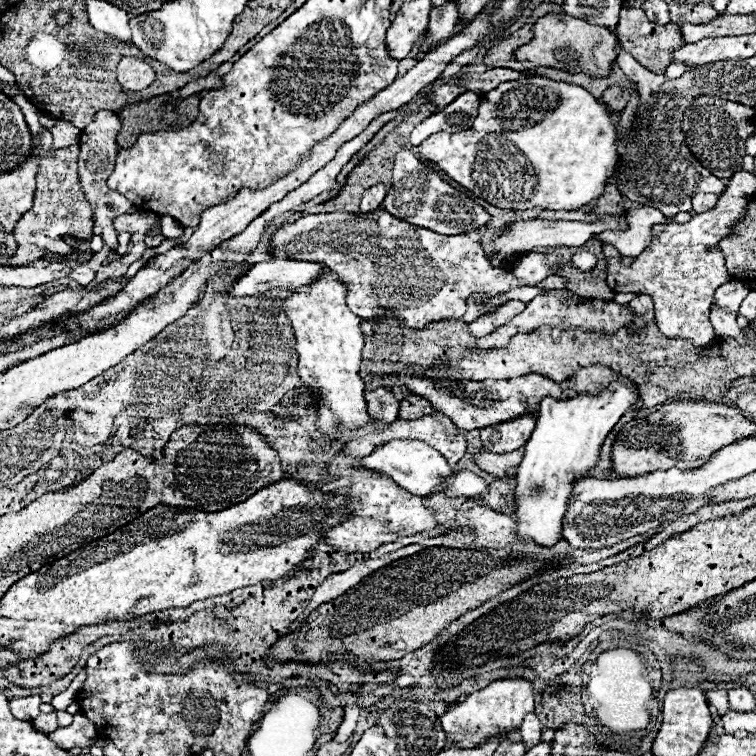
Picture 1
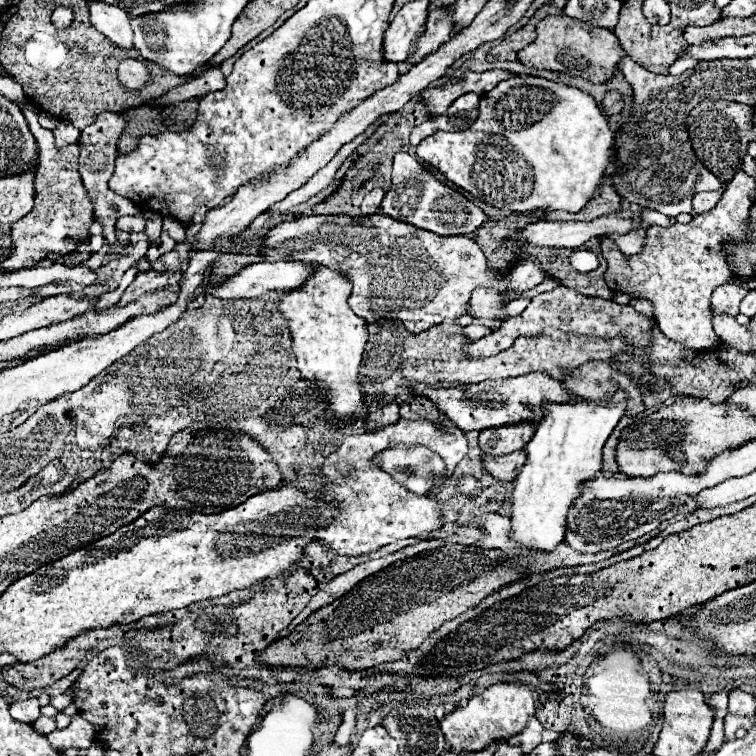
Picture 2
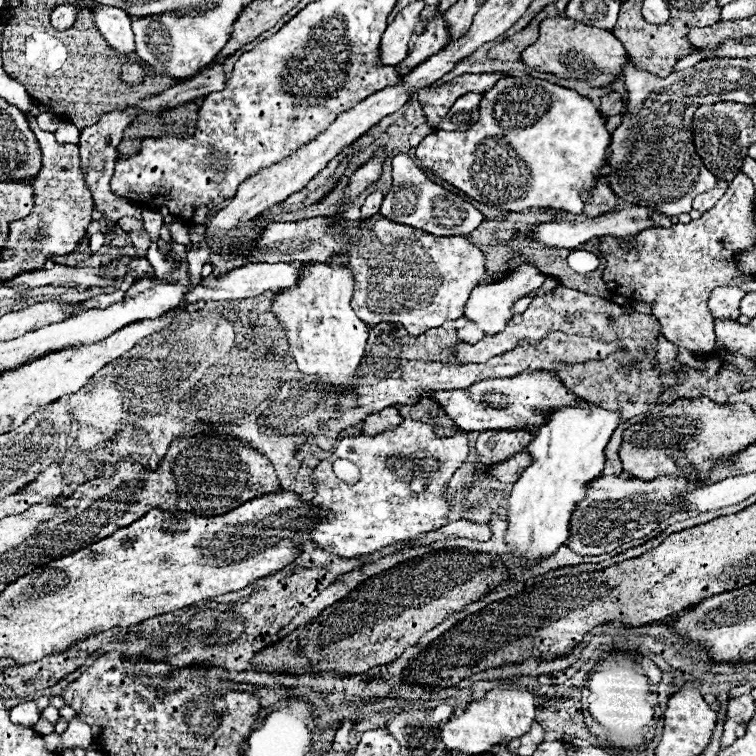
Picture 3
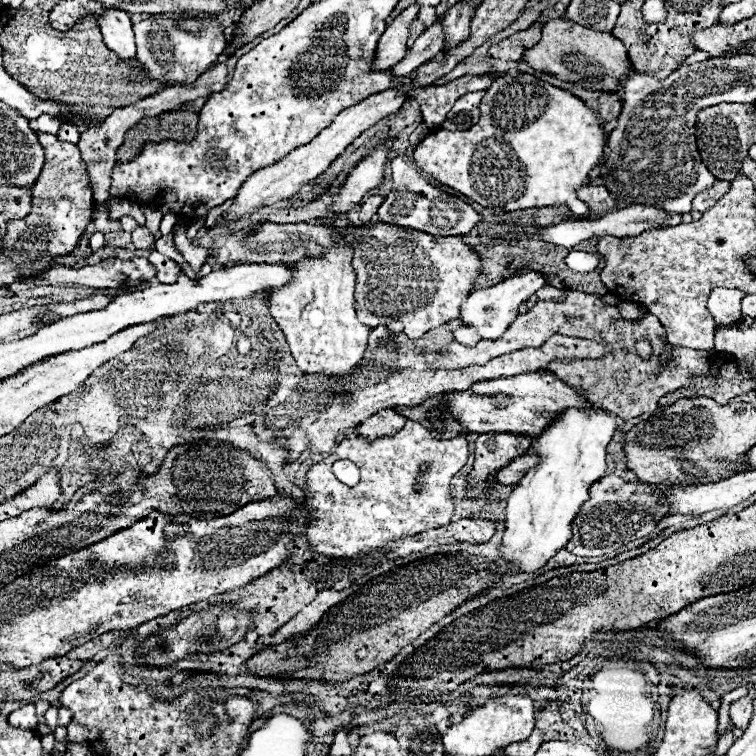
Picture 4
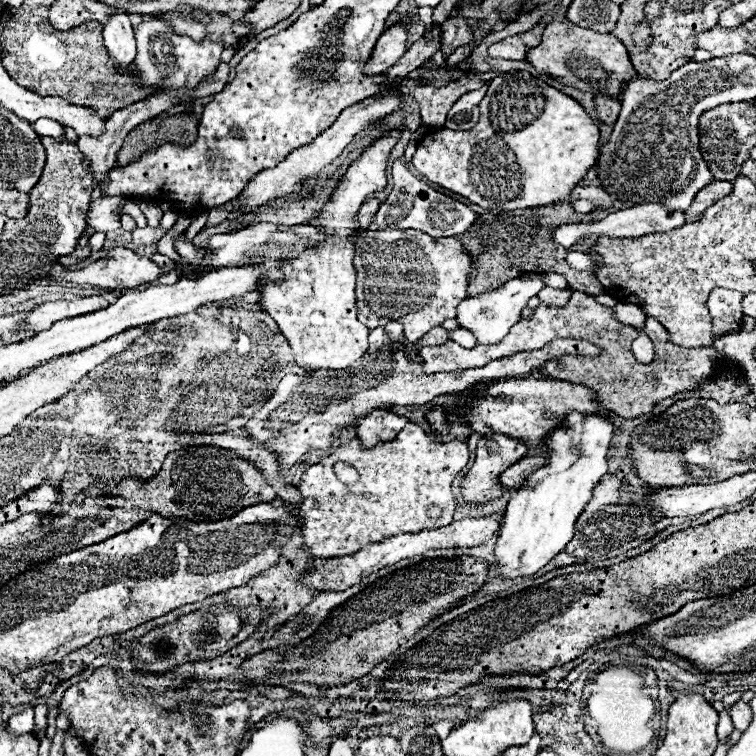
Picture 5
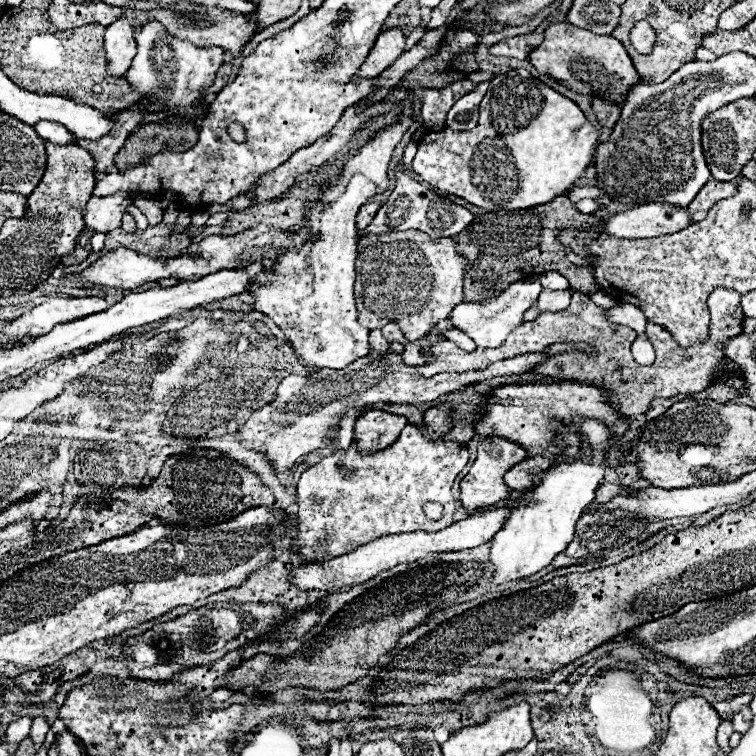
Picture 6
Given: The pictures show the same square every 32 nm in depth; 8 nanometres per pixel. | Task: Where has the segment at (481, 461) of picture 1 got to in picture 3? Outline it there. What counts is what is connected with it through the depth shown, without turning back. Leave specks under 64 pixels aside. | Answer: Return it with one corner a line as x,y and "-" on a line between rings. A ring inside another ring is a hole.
522,452
522,454
508,458
504,464
494,466
490,470
490,474
504,484
514,484
514,480
518,480
518,476
522,474
522,468
526,468
526,464
530,464
530,456
528,456
528,452

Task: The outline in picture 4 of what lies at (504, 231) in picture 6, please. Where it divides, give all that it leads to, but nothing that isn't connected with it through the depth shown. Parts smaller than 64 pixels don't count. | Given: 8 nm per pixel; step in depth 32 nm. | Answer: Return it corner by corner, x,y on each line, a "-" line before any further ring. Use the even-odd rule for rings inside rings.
550,206
512,210
512,212
494,214
494,216
482,216
478,226
474,226
472,232
462,236
462,240
466,240
466,244
470,244
470,248
478,248
478,256
482,256
482,274
478,276
478,280
474,280
474,290
496,286
496,284
508,280
510,276
514,276
522,268
534,268
536,272
542,272
542,274
558,274
560,278
564,278
566,288
590,292
596,296
608,294
606,286
600,282
598,272
570,270
564,264
568,250
558,248
554,244
546,244
546,240
542,240
542,228
546,224
560,224
560,222
578,220
578,218
580,216
570,212
568,208
550,208

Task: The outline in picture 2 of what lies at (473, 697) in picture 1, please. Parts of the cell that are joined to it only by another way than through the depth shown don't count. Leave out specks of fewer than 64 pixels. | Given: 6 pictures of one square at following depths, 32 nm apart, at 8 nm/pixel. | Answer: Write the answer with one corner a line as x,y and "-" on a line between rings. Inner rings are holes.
494,684
484,694
470,698
464,708
448,714
440,728
448,748
454,748
454,752
478,752
486,744
508,742
512,736
524,732
530,716
534,716
534,698
526,684

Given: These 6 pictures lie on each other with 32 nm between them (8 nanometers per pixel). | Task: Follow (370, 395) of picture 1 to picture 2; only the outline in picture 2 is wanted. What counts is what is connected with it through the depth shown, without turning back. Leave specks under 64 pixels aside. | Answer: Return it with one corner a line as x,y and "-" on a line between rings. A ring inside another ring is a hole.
390,402
386,404
384,408
376,408
376,410
370,410
368,418
366,418
366,430
370,432
378,432
390,424
396,424
400,420
400,414
398,414
398,404
396,402

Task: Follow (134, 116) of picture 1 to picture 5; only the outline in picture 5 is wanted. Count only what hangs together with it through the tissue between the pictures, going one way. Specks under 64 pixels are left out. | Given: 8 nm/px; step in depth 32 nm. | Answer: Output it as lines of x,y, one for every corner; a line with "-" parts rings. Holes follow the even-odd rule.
174,114
166,118
156,118
136,126
124,140
116,156
116,166
126,166
138,160
148,150
162,146
164,142
180,142
180,146
194,144
198,136
198,120
192,114

